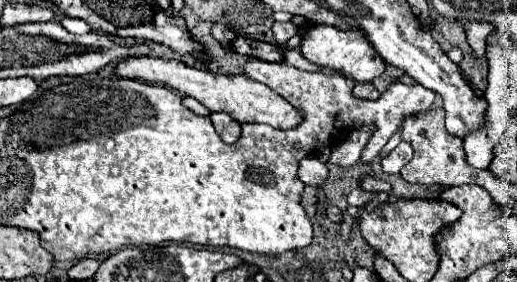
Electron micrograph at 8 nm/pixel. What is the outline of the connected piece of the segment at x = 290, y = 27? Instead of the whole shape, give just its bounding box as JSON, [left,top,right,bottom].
[272,22,298,46]

